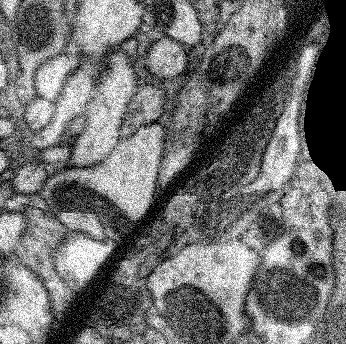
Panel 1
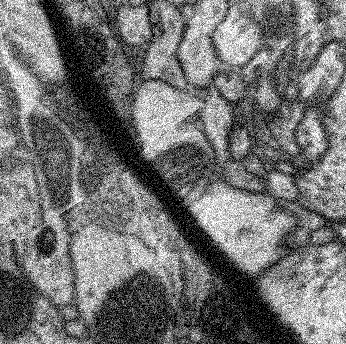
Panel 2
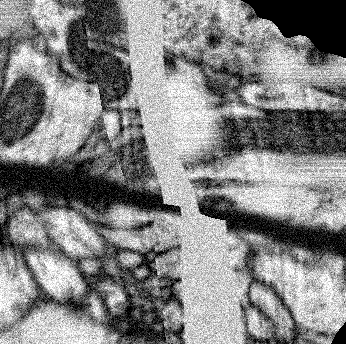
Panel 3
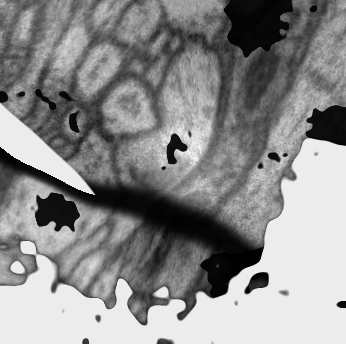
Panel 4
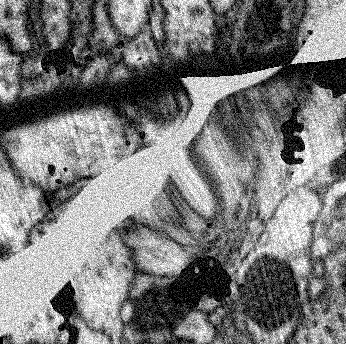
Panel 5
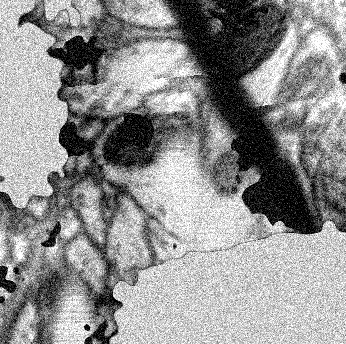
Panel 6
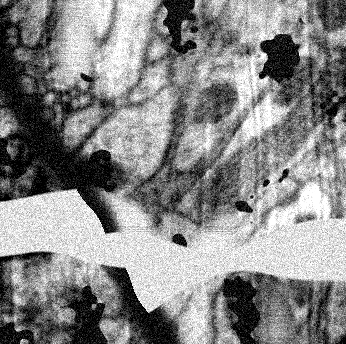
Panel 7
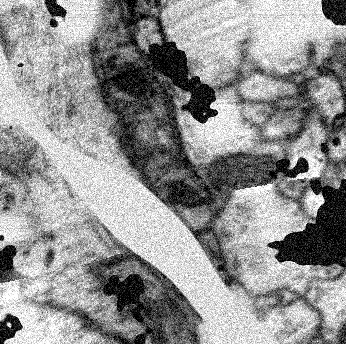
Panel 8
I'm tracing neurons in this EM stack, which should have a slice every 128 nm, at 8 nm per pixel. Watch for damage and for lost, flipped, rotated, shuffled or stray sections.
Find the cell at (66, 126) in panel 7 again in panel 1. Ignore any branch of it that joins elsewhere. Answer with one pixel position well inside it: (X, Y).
(117, 85)

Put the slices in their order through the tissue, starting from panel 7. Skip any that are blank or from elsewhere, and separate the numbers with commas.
7, 3, 1, 6, 2, 5, 8, 4

